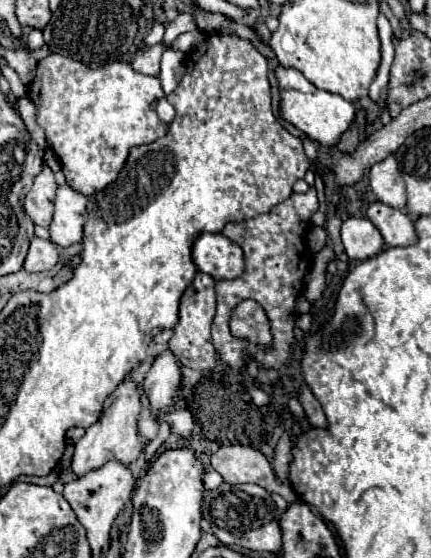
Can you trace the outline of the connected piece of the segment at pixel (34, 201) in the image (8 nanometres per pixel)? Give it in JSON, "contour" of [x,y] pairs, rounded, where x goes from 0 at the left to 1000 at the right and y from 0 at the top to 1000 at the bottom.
{"contour":[[[100,297],[100,308],[77,323],[77,333],[53,362],[63,387],[90,401],[90,405],[114,405],[118,387],[123,387],[123,358],[128,358],[128,315],[118,301]]]}

